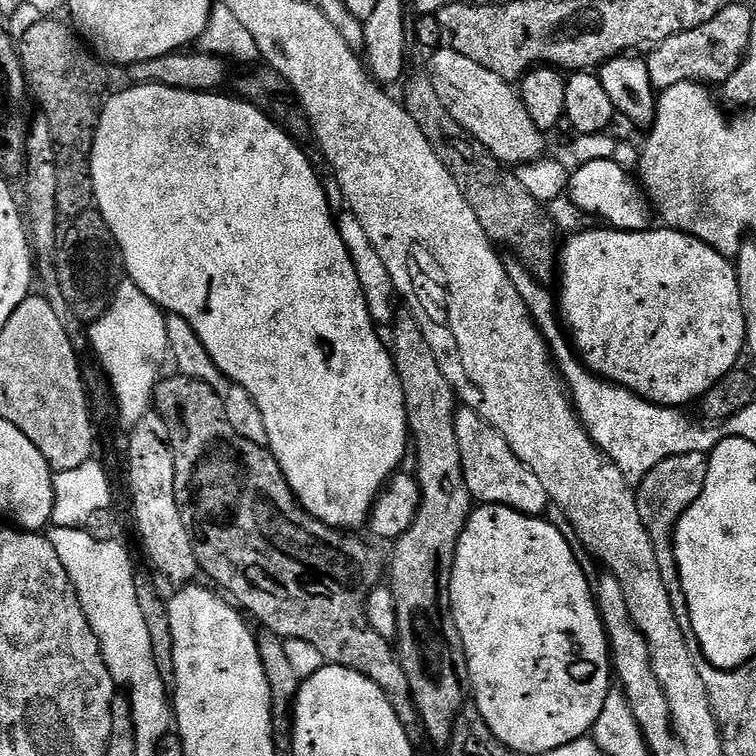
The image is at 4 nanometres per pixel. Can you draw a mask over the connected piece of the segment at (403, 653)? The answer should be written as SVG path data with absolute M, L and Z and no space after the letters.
M400 318L392 328L394 342L390 351L402 382L414 456L416 452L414 475L420 483L418 514L410 528L394 542L392 564L390 560L390 587L396 603L394 648L408 679L423 731L434 743L444 746L452 739L452 727L465 707L464 692L466 696L469 687L468 663L452 617L448 583L456 539L462 534L474 501L462 474L458 434L454 434L457 394L446 382L446 374L442 374L442 366L438 366L438 358L434 358L434 350L430 350L430 342L426 342L418 322Z

